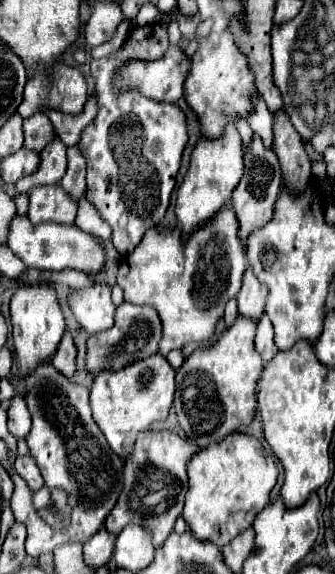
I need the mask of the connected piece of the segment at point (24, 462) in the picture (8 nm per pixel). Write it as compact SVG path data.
M18 456L16 458L16 470L28 482L28 486L32 488L32 492L36 492L38 488L44 486L44 480L40 476L40 470L38 470L36 462L30 456Z

